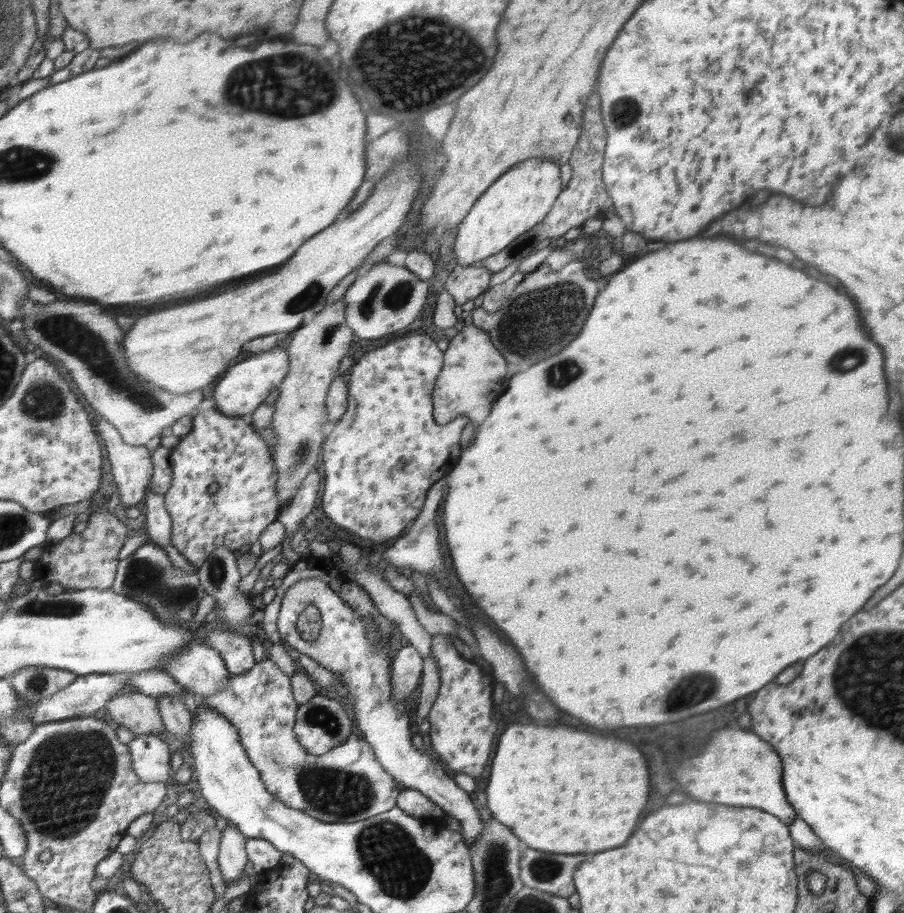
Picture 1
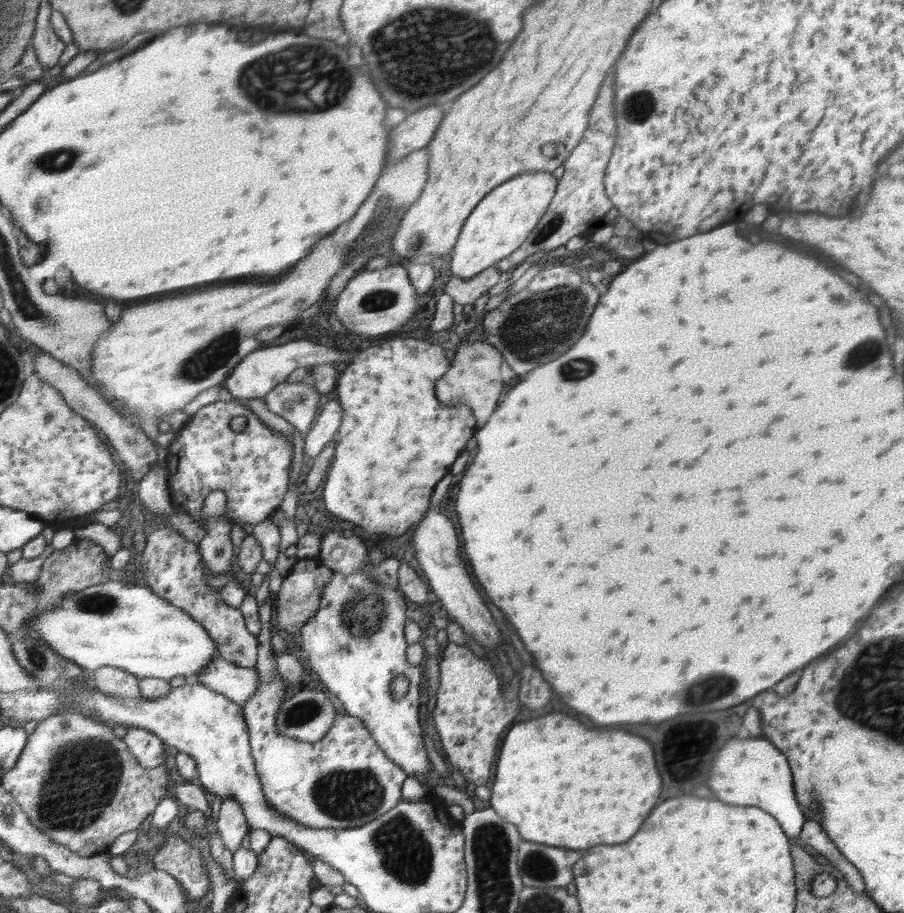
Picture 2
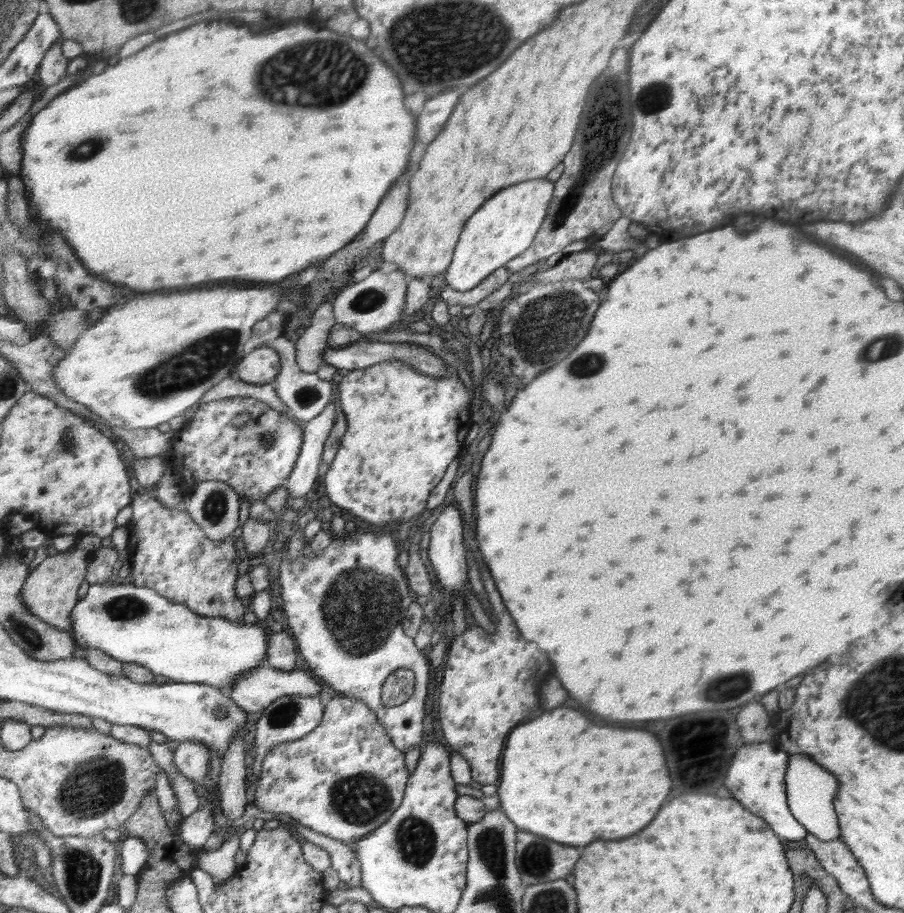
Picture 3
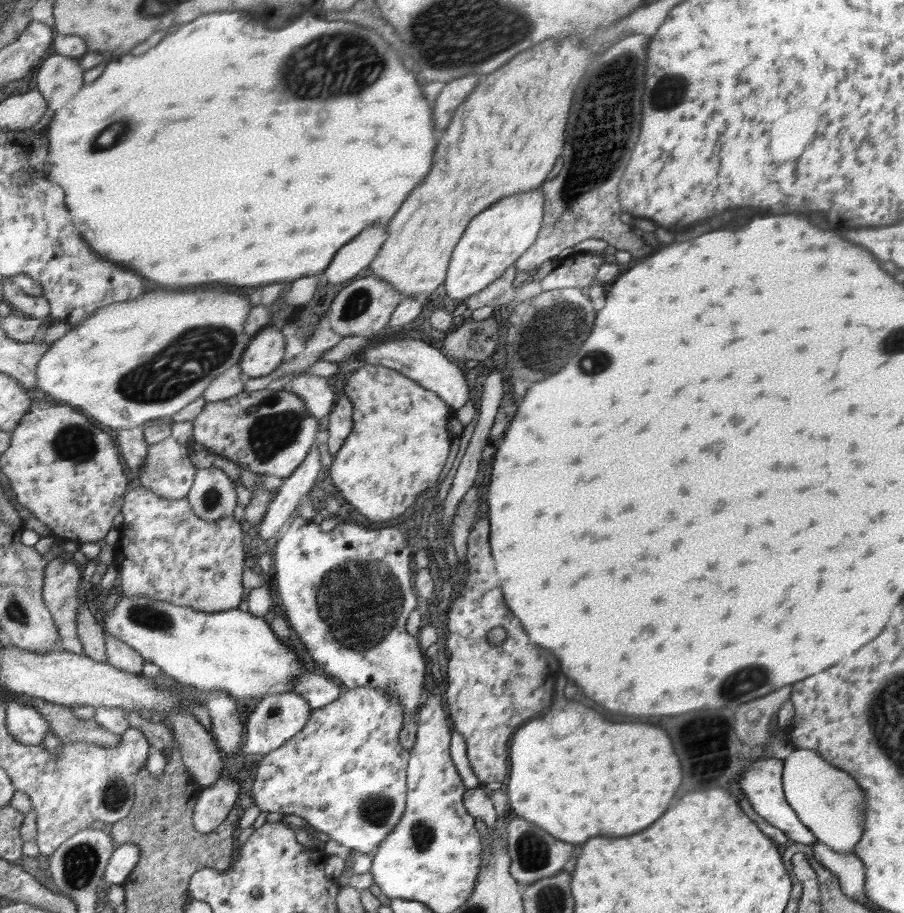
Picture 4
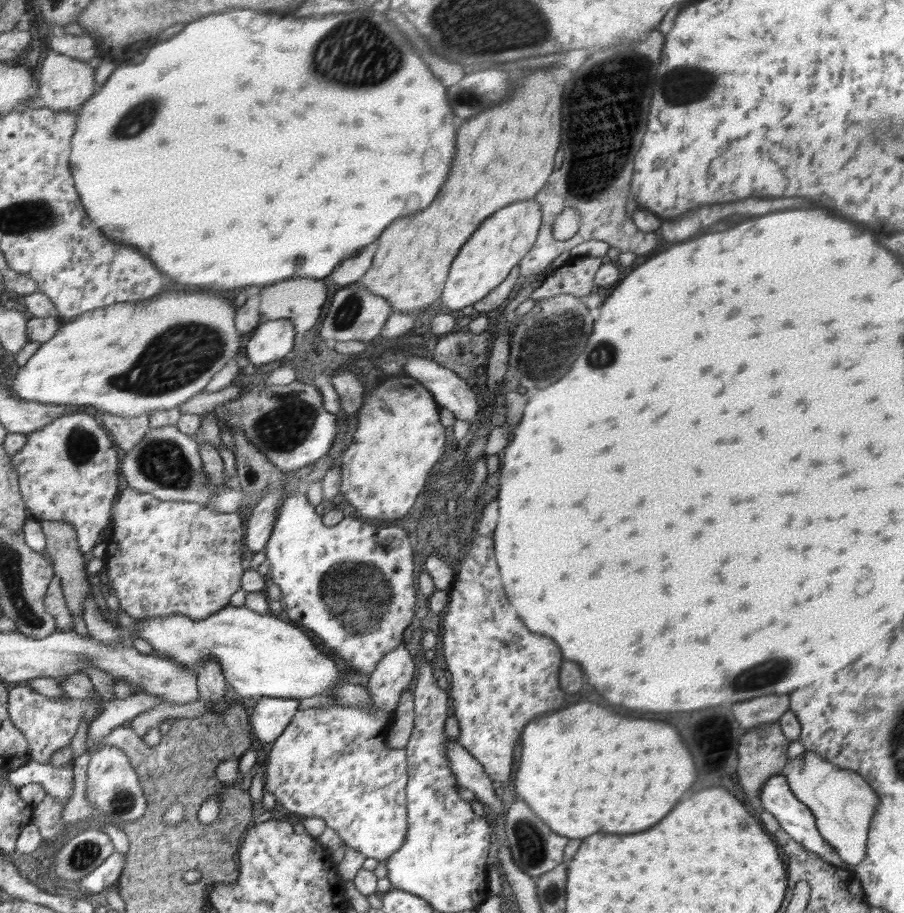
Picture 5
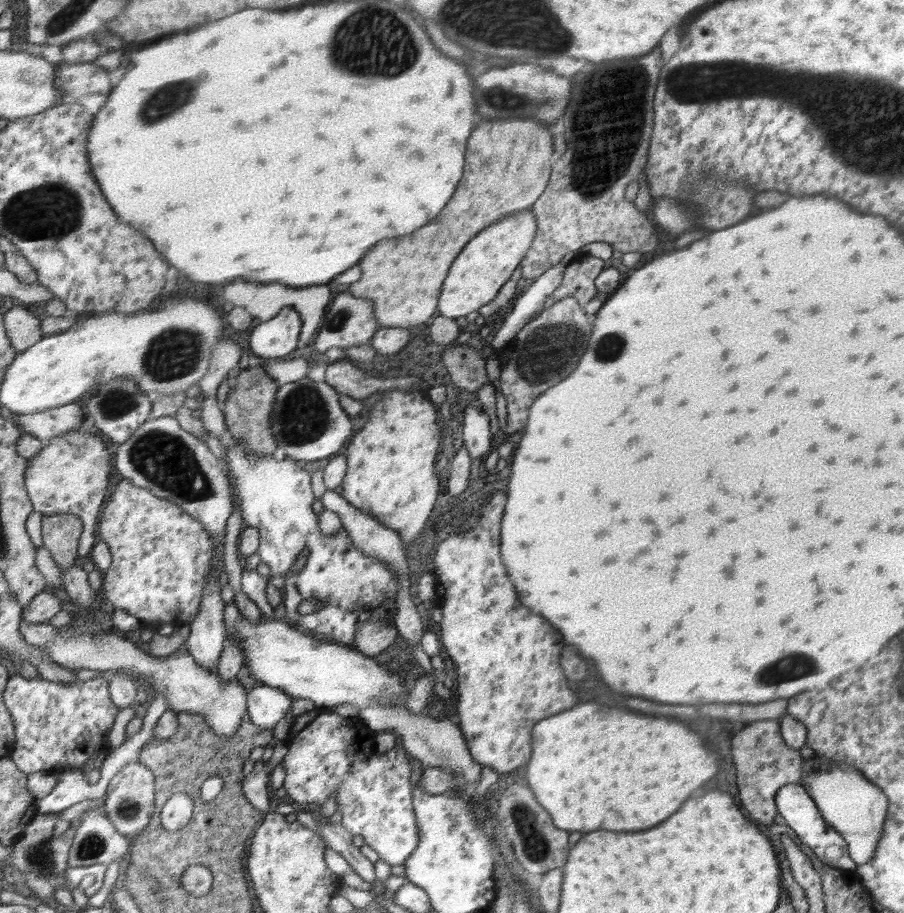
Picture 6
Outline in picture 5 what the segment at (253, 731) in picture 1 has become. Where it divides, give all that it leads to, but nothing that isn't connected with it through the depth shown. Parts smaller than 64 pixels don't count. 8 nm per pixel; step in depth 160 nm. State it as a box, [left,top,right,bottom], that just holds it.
[264,645,415,860]

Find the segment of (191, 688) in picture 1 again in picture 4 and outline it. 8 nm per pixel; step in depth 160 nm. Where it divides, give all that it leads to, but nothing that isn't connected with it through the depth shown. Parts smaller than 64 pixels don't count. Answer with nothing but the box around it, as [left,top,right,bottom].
[291,674,345,709]

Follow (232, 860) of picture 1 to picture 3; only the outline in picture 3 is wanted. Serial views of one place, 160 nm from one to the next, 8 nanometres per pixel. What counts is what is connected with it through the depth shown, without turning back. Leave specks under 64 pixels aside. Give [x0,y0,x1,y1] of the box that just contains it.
[218,727,246,822]

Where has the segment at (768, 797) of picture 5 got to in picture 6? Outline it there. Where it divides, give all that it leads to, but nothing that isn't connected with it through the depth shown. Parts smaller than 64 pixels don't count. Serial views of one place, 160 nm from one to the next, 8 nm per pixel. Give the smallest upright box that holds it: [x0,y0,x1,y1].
[776,784,857,870]

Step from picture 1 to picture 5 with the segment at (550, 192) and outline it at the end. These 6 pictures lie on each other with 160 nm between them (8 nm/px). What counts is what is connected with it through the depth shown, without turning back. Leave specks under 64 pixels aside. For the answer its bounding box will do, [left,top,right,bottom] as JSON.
[440,199,541,310]

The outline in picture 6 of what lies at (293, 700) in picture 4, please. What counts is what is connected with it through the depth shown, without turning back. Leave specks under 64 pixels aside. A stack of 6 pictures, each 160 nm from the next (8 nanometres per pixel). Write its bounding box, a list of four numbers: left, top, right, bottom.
[247,685,292,729]

